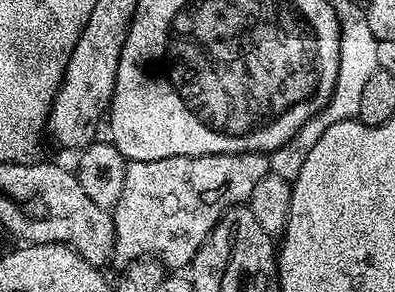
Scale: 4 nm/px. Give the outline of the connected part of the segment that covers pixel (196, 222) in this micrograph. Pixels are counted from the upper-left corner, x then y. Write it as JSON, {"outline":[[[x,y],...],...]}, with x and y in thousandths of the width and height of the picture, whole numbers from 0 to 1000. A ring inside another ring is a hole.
{"outline":[[[549,524],[514,538],[428,538],[392,551],[334,551],[309,582],[309,651],[284,719],[289,750],[289,877],[301,911],[387,887],[423,925],[461,928],[491,890],[516,818],[547,764],[595,702],[630,692],[648,627],[684,589],[684,545],[668,524]]]}

